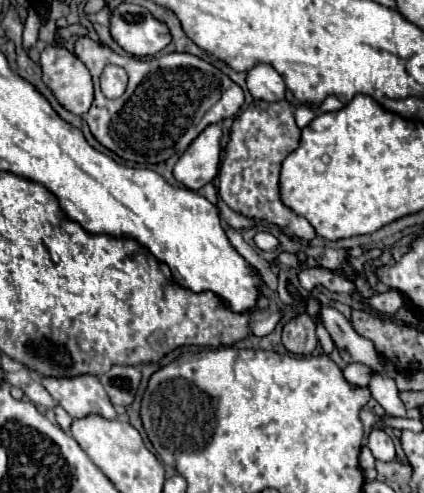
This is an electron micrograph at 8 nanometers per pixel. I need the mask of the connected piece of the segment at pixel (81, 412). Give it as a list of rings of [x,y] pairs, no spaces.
[[[80,375],[72,379],[40,377],[40,381],[46,387],[46,391],[58,401],[58,405],[68,411],[72,419],[82,419],[86,415],[100,415],[108,421],[116,419],[116,411],[98,377],[92,375]]]

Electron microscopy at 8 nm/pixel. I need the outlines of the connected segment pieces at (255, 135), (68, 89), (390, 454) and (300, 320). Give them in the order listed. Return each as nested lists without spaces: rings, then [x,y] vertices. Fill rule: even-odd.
[[[254,101],[232,123],[230,141],[224,149],[224,159],[218,171],[218,195],[232,211],[246,217],[272,221],[280,225],[288,235],[310,241],[316,237],[312,225],[306,219],[294,215],[280,201],[278,193],[280,165],[286,159],[286,155],[298,147],[298,141],[300,141],[300,129],[294,123],[292,105],[288,101],[278,101],[278,103]]]
[[[46,47],[42,57],[42,81],[54,91],[56,99],[72,113],[84,115],[92,101],[92,77],[86,65],[70,55],[64,47]]]
[[[378,427],[372,429],[366,445],[376,459],[382,459],[382,461],[392,461],[394,459],[394,443],[392,443],[392,439],[386,431],[382,431]]]
[[[300,315],[284,325],[282,331],[284,347],[294,355],[312,355],[316,343],[314,321],[308,315]]]

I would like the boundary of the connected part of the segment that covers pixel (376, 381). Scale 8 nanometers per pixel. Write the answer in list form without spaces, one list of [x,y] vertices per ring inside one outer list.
[[[374,373],[368,387],[370,387],[372,397],[374,399],[378,397],[378,403],[388,415],[400,418],[406,417],[406,408],[398,397],[398,389],[396,389],[394,379],[384,379],[378,373]]]

